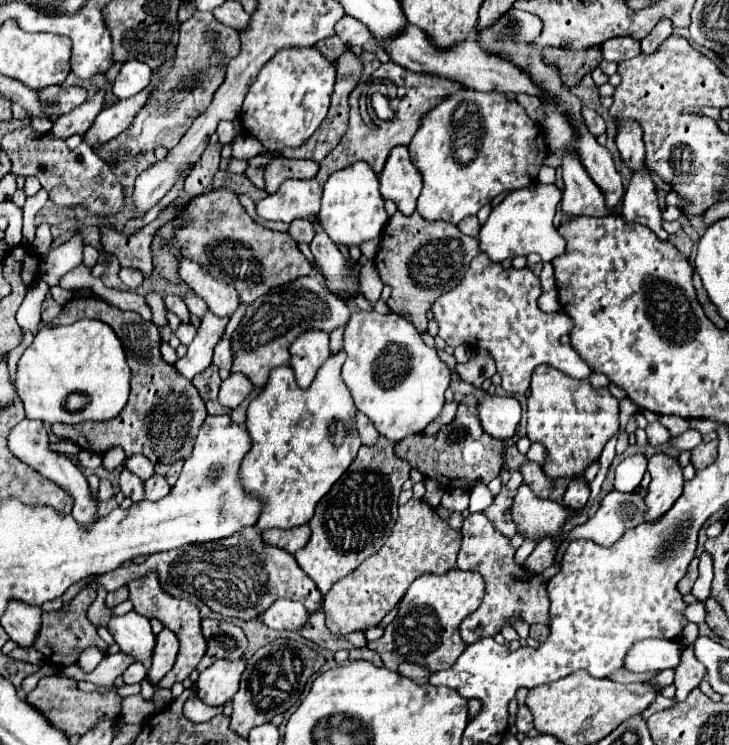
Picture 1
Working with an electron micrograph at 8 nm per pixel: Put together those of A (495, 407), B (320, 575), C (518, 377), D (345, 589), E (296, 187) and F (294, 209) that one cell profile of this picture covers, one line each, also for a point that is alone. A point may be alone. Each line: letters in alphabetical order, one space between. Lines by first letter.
A
B
C
D
E F

